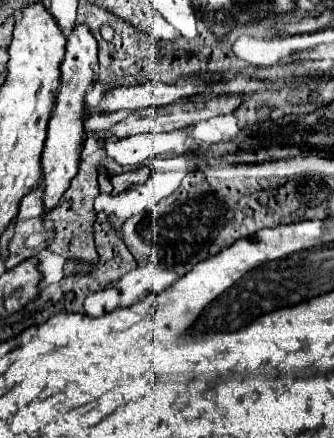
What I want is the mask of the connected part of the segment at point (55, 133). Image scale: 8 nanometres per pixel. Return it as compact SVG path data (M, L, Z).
M74 25L72 33L66 39L66 55L60 63L62 71L62 91L56 99L54 117L48 123L48 137L42 151L42 207L44 213L58 205L58 199L68 189L72 177L78 173L80 153L82 153L82 139L84 139L84 121L82 121L82 105L84 93L88 85L94 81L92 63L98 61L96 39L90 33L88 25Z

